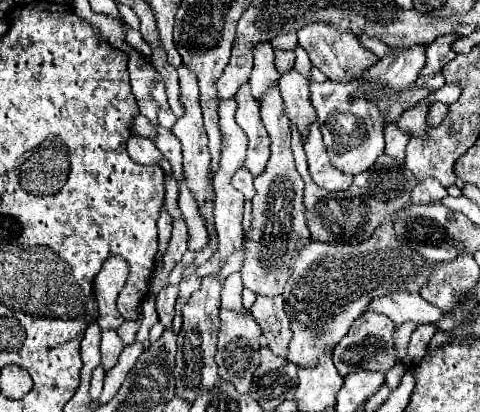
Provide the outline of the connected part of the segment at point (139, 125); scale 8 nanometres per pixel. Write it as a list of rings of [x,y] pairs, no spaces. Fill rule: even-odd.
[[[138,113],[136,117],[134,117],[134,123],[132,123],[132,129],[134,129],[134,133],[136,135],[142,135],[142,137],[150,137],[150,139],[154,139],[154,135],[156,135],[156,131],[154,131],[154,125],[142,115],[142,113]]]

